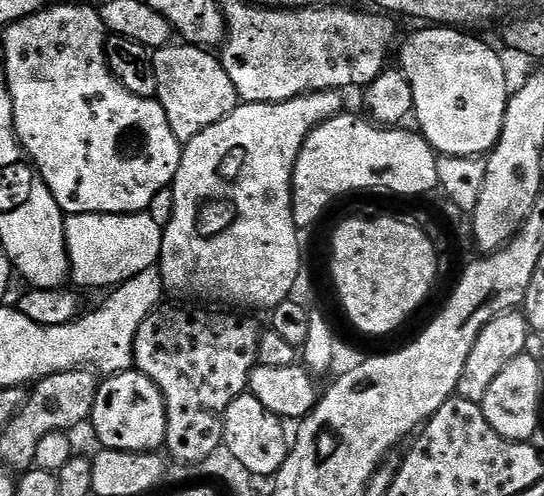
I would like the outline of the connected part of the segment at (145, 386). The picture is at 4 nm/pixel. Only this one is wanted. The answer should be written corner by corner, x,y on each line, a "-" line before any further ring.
134,369
121,371
117,375
108,375
99,384
99,392
93,401
93,409
89,420
89,427
95,430
102,446
109,451
137,451
140,453
155,453
167,441
167,410
163,394
149,381
149,377

